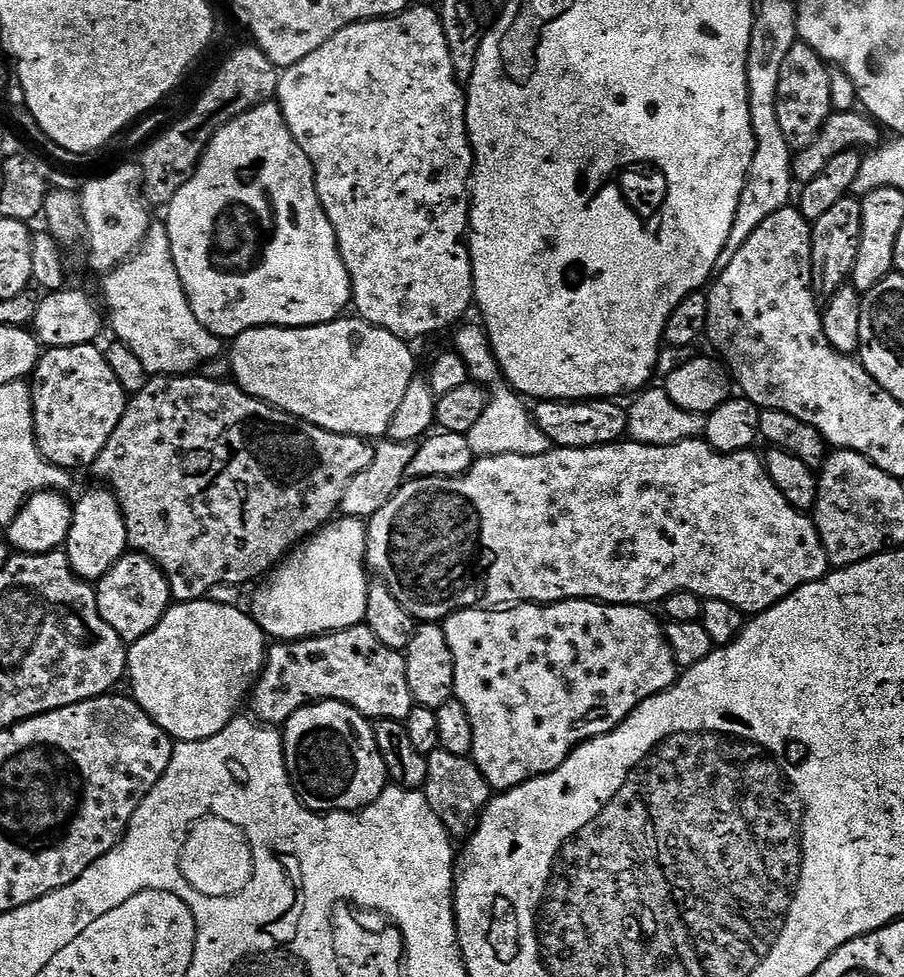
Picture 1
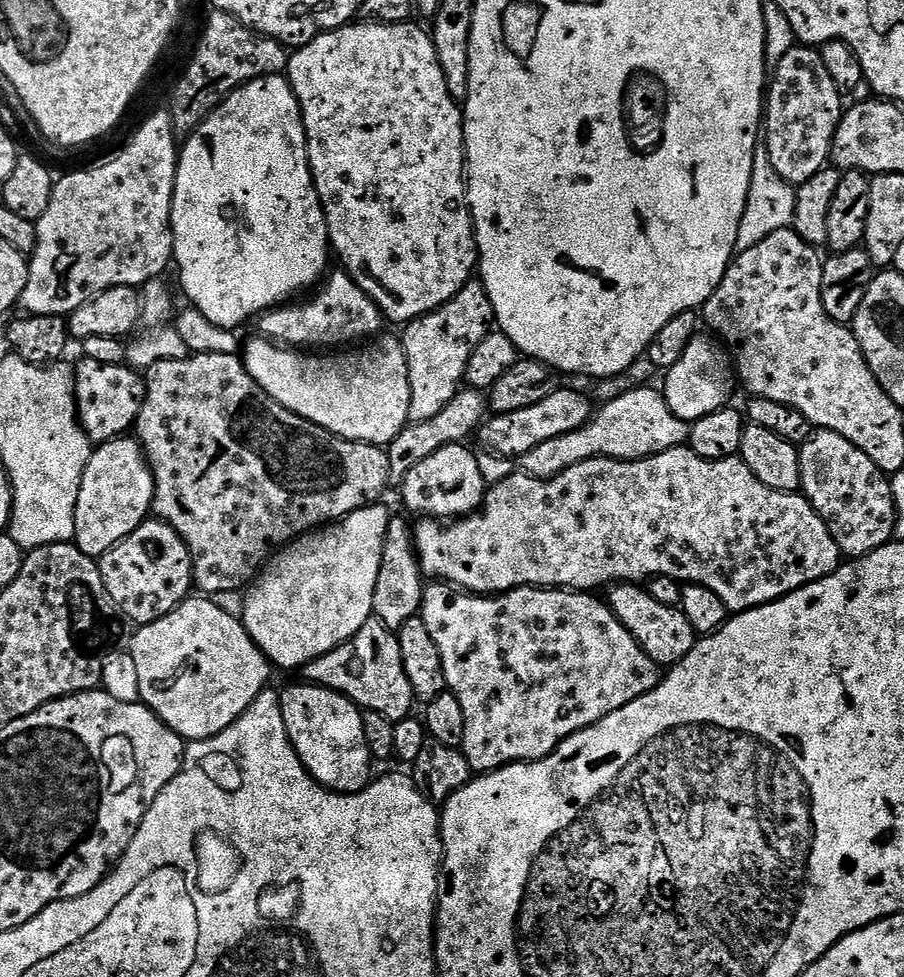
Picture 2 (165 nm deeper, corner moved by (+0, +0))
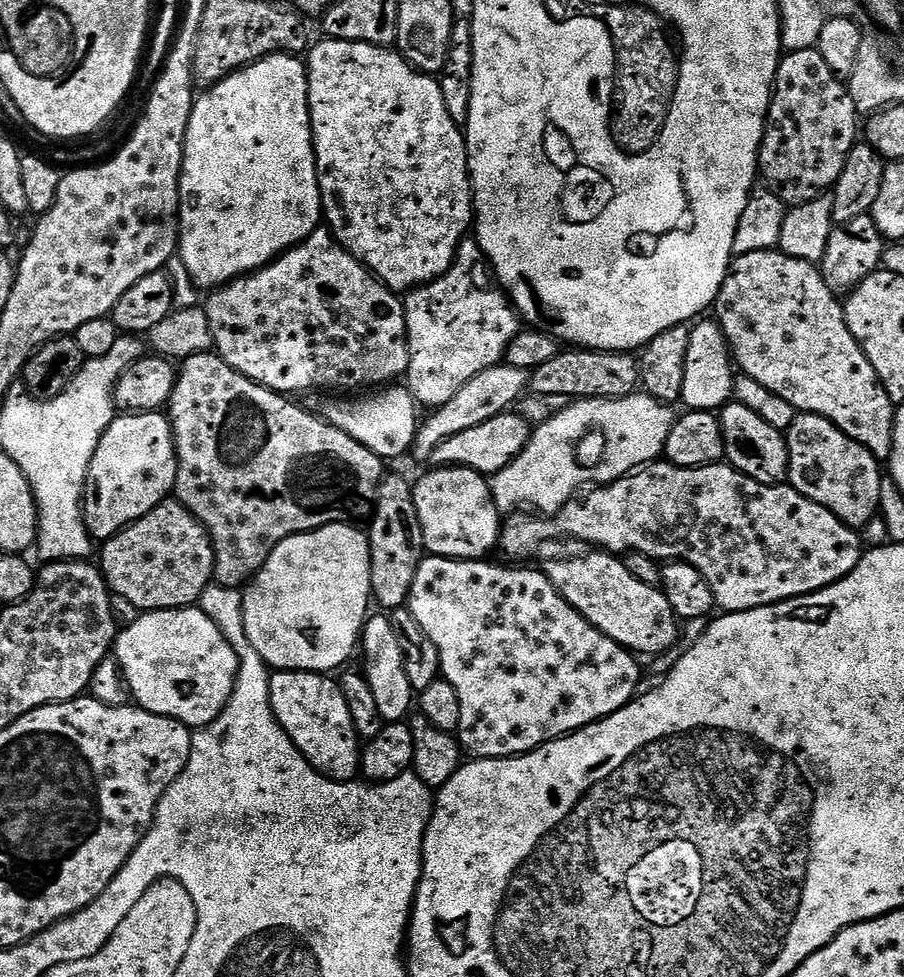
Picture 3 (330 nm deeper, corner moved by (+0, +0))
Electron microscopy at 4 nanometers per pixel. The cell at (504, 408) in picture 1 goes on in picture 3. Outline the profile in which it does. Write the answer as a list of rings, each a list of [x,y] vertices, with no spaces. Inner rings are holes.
[[[647,394],[623,396],[617,400],[573,400],[562,414],[554,414],[550,422],[535,425],[522,454],[491,477],[492,501],[502,514],[516,514],[521,510],[532,514],[561,512],[566,502],[570,502],[585,486],[609,484],[629,472],[659,461],[664,456],[666,438],[670,438],[670,430],[678,419],[677,413],[672,411],[669,405]]]

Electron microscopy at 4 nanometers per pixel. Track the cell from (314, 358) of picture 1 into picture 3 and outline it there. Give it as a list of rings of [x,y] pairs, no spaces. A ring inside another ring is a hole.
[[[384,386],[357,396],[360,396],[357,400],[328,398],[324,404],[324,412],[322,411],[323,419],[338,430],[350,434],[350,438],[382,458],[400,456],[403,452],[405,455],[411,449],[418,427],[418,405],[416,399],[408,393],[407,387]]]

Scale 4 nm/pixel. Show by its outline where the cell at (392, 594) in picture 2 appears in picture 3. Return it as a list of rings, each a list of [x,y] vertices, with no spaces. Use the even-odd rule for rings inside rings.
[[[385,475],[378,490],[376,512],[373,514],[370,527],[367,529],[369,544],[370,582],[372,583],[371,599],[380,603],[384,610],[402,608],[407,605],[414,574],[424,561],[426,549],[422,522],[418,522],[418,510],[414,510],[413,481],[404,476]]]

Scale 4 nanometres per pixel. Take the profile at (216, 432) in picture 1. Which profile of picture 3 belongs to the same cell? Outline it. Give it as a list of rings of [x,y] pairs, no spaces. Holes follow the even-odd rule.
[[[215,351],[202,352],[186,357],[178,368],[176,385],[170,394],[166,405],[166,415],[172,423],[172,437],[176,443],[176,487],[174,489],[175,499],[180,501],[205,530],[208,537],[212,539],[212,549],[216,555],[216,571],[214,573],[215,583],[222,585],[226,590],[240,590],[245,587],[256,575],[262,571],[263,564],[270,558],[271,552],[283,539],[290,538],[291,535],[298,535],[301,532],[316,531],[320,527],[331,524],[350,524],[355,526],[363,525],[371,521],[376,512],[376,499],[378,490],[383,482],[386,469],[385,461],[378,454],[374,454],[366,446],[362,446],[350,434],[338,430],[327,420],[316,416],[312,412],[307,412],[304,408],[299,408],[296,404],[291,404],[287,395],[279,392],[272,392],[268,388],[263,388],[261,384],[255,384],[250,378],[238,374],[225,360],[217,356]]]

